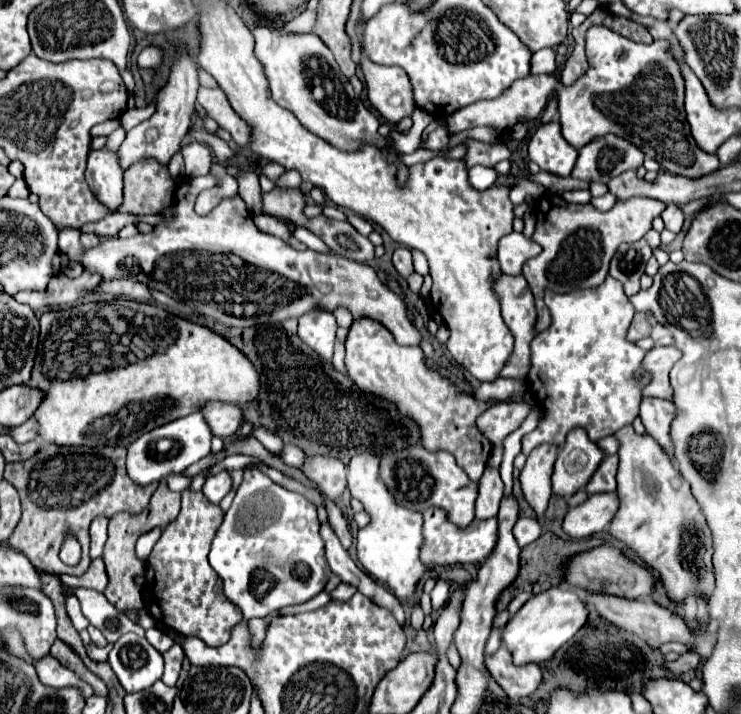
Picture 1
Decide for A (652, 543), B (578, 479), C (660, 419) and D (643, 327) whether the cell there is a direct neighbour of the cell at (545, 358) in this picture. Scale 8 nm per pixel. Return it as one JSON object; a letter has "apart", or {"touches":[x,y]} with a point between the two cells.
{"A":{"touches":[621,428]},"B":{"touches":[583,429]},"C":{"touches":[639,406]},"D":{"touches":[627,330]}}

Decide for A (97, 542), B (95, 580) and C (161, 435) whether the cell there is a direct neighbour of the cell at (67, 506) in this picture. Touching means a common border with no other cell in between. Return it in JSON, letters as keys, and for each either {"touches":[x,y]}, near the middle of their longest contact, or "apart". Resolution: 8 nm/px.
{"A":{"touches":[88,532]},"B":{"touches":[77,575]},"C":{"touches":[131,477]}}

